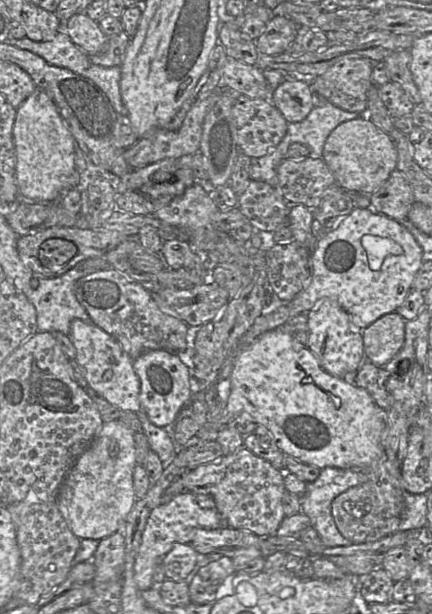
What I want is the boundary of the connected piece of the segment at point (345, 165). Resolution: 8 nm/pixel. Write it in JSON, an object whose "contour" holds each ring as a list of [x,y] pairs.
{"contour":[[[361,115],[333,130],[324,145],[323,159],[344,190],[352,194],[373,194],[397,169],[398,153],[389,135],[368,119],[367,115]]]}

